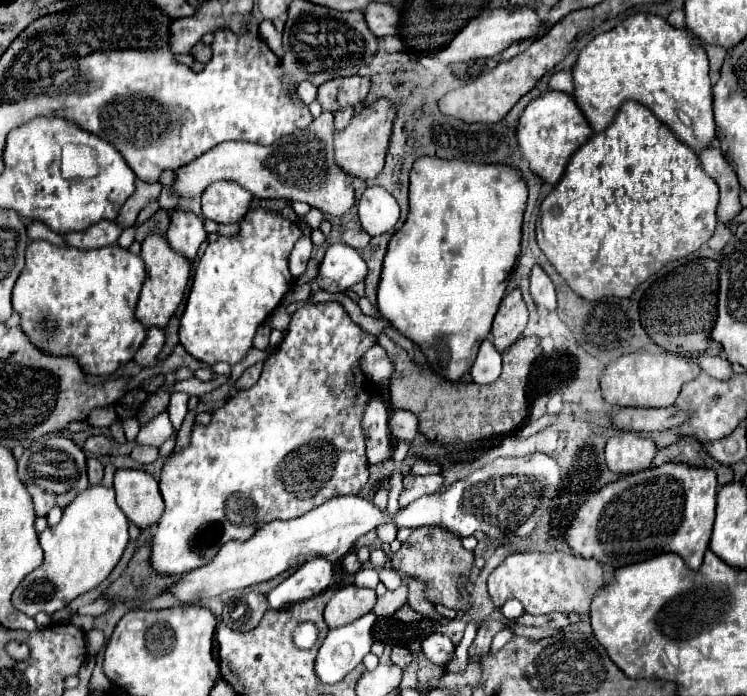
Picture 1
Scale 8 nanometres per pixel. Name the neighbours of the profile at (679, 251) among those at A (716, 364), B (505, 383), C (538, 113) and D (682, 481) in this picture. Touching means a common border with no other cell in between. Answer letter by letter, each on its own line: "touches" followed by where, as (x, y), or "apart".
A: apart
B: apart
C: touches (569, 158)
D: apart

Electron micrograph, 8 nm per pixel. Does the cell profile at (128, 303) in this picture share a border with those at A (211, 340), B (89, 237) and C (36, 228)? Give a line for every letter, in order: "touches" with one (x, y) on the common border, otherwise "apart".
A: apart
B: touches (89, 249)
C: touches (47, 241)

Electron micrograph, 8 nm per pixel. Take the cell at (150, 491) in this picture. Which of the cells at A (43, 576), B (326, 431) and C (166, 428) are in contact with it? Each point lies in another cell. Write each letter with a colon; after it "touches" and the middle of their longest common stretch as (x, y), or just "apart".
A: touches (119, 505)
B: touches (163, 503)
C: apart

